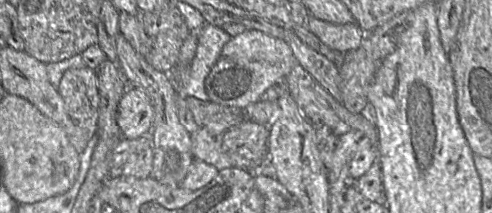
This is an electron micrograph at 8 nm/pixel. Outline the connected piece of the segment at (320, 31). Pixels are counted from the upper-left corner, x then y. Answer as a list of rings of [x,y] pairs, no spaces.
[[[312,16],[308,23],[308,30],[332,50],[342,54],[356,50],[366,36],[356,21],[335,24]]]

